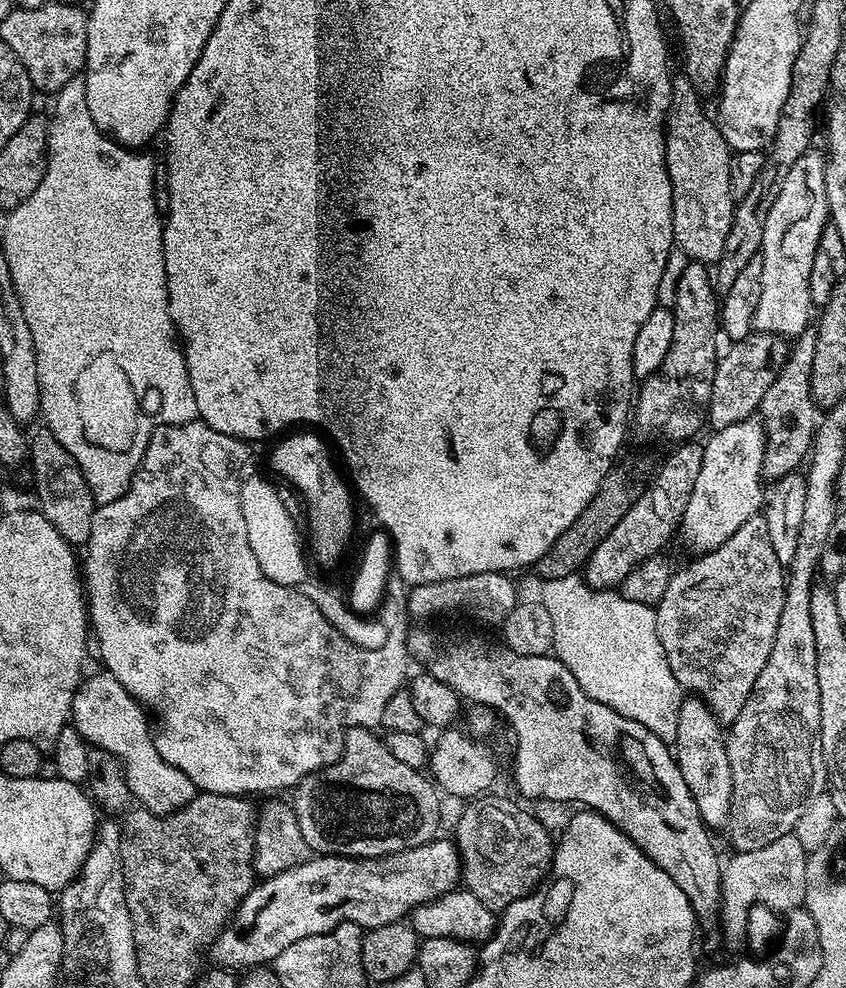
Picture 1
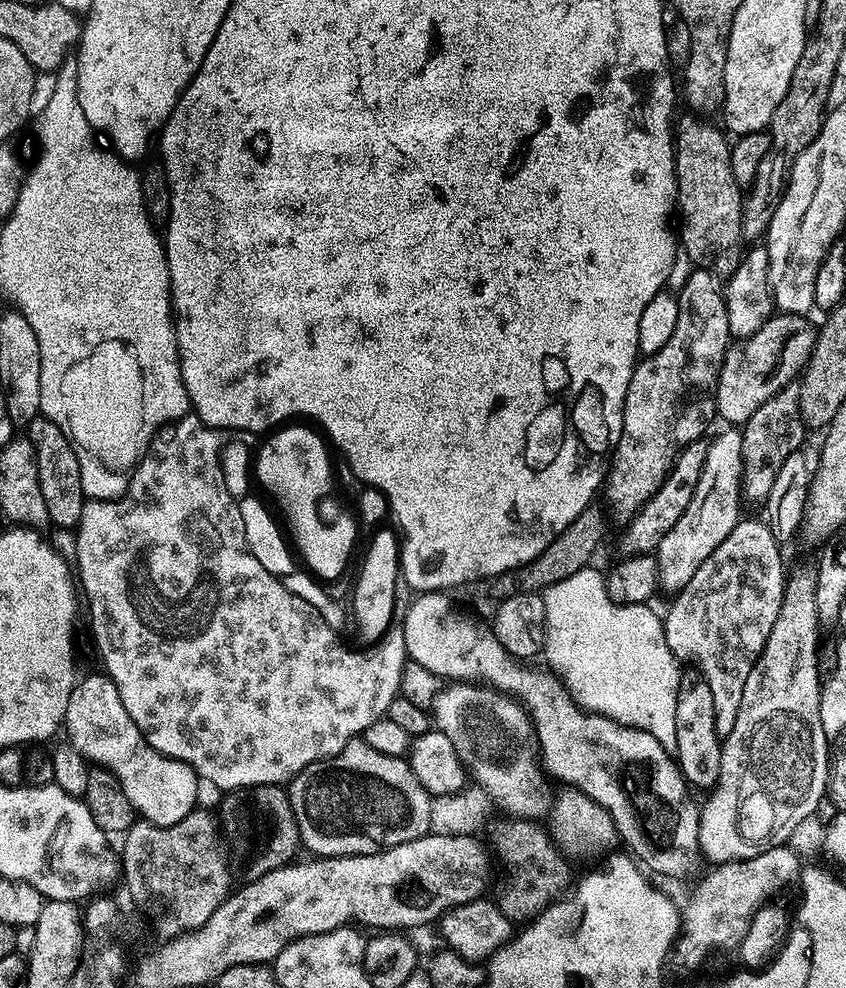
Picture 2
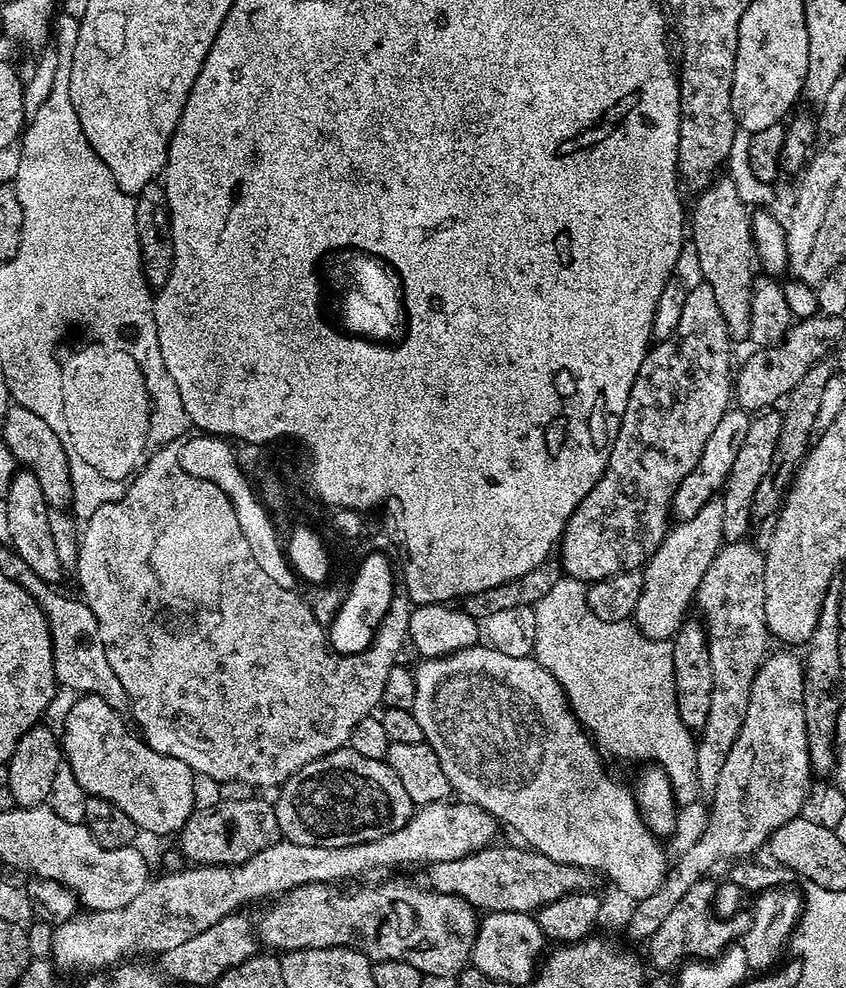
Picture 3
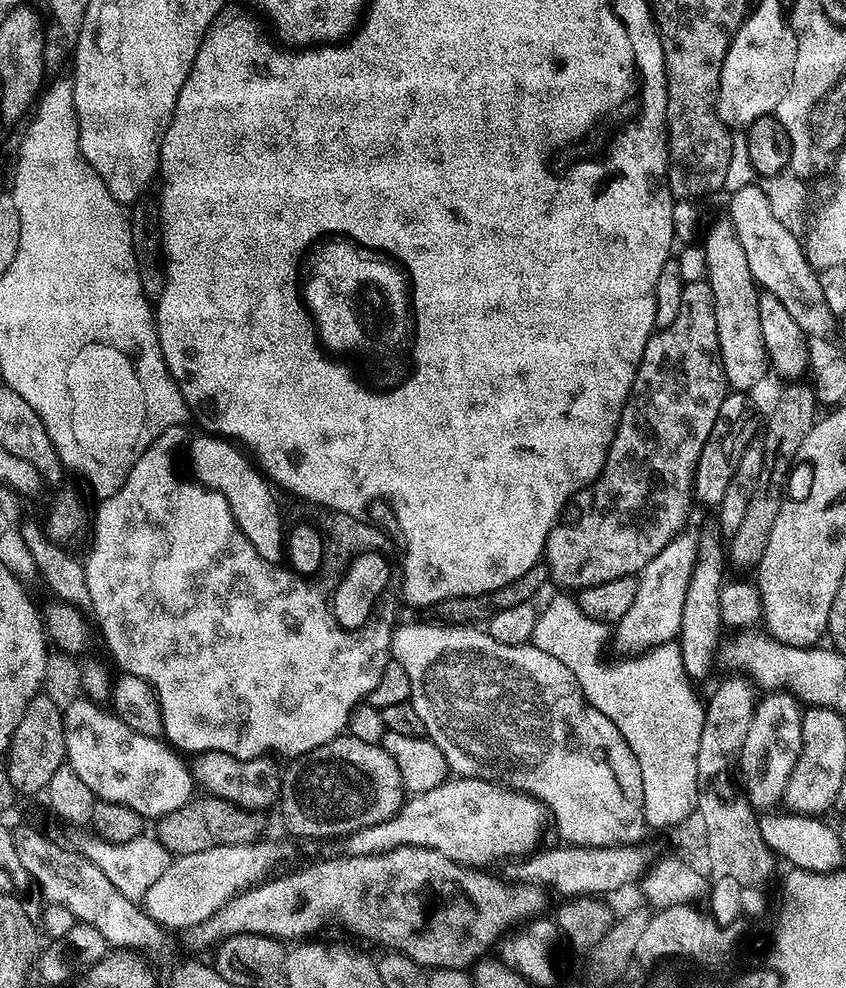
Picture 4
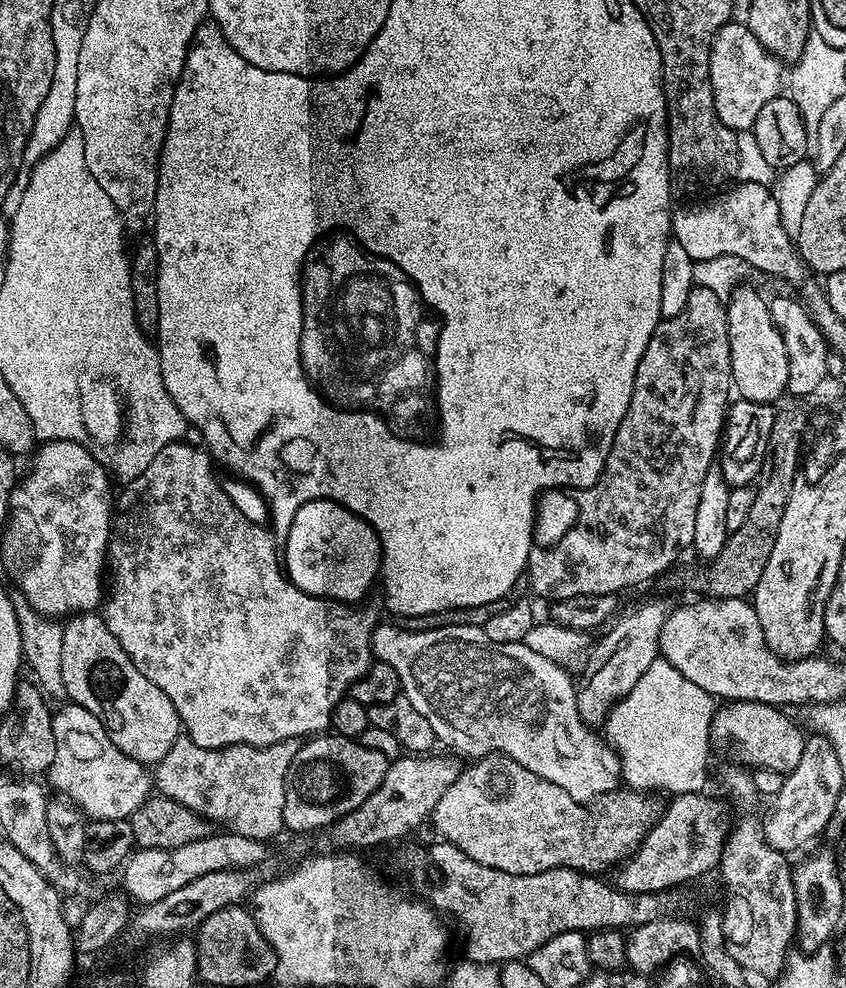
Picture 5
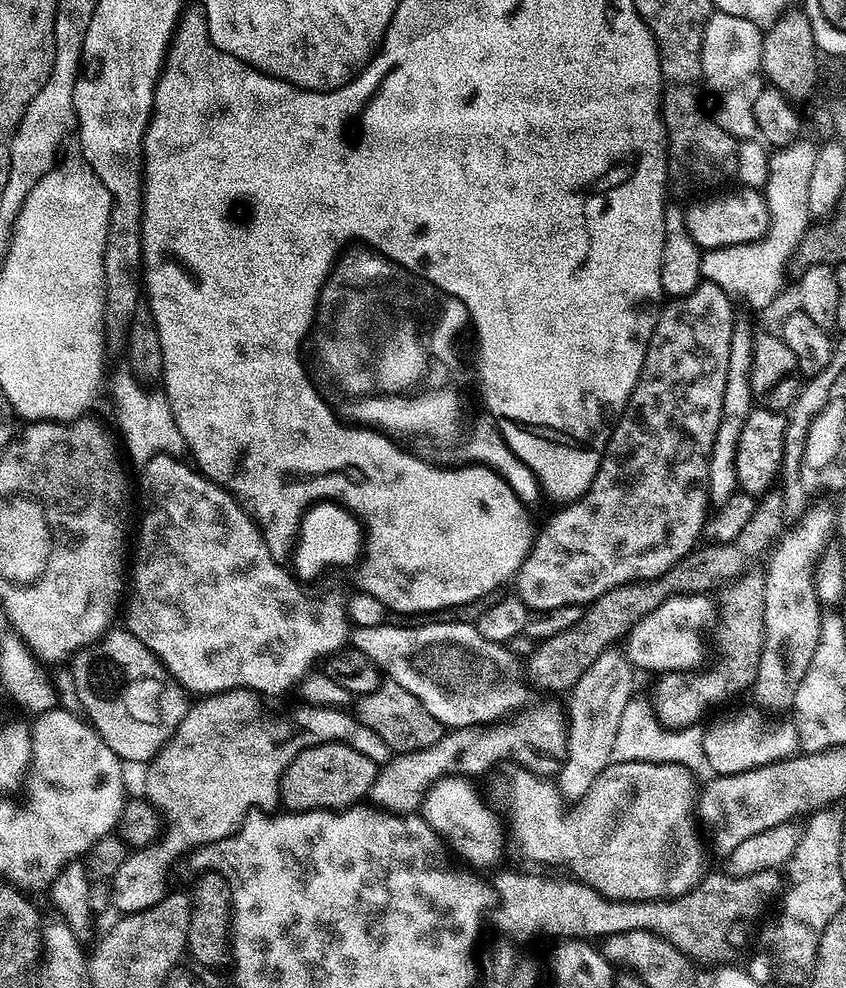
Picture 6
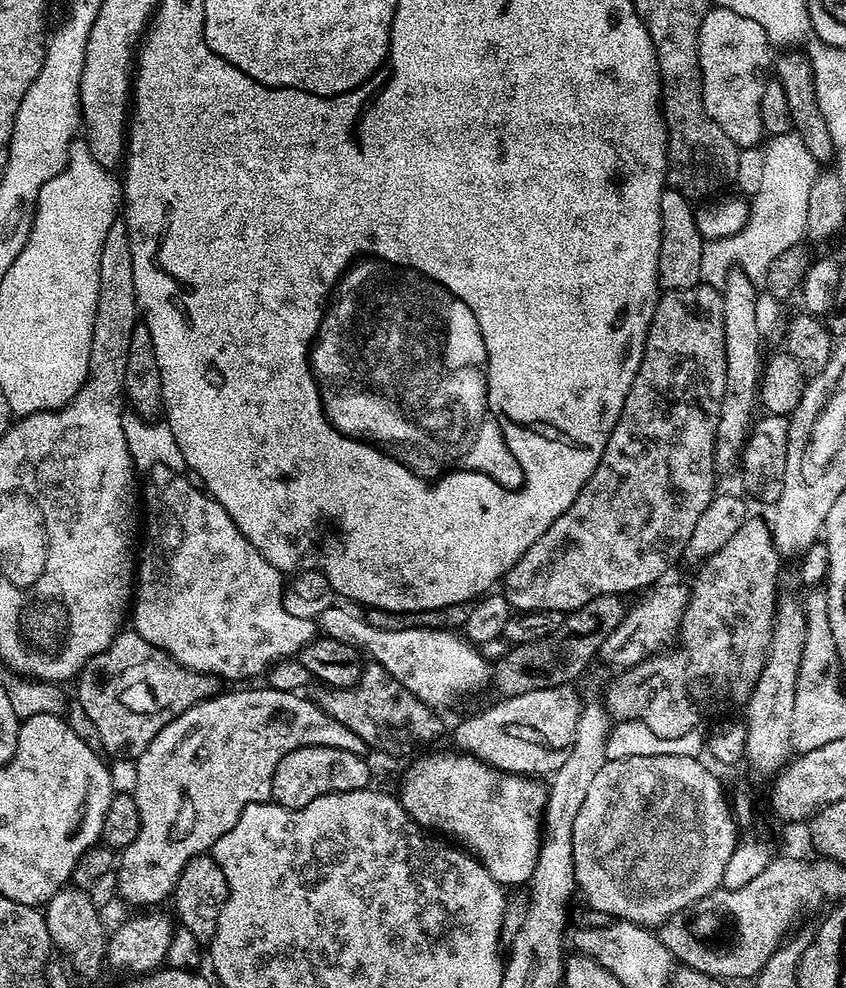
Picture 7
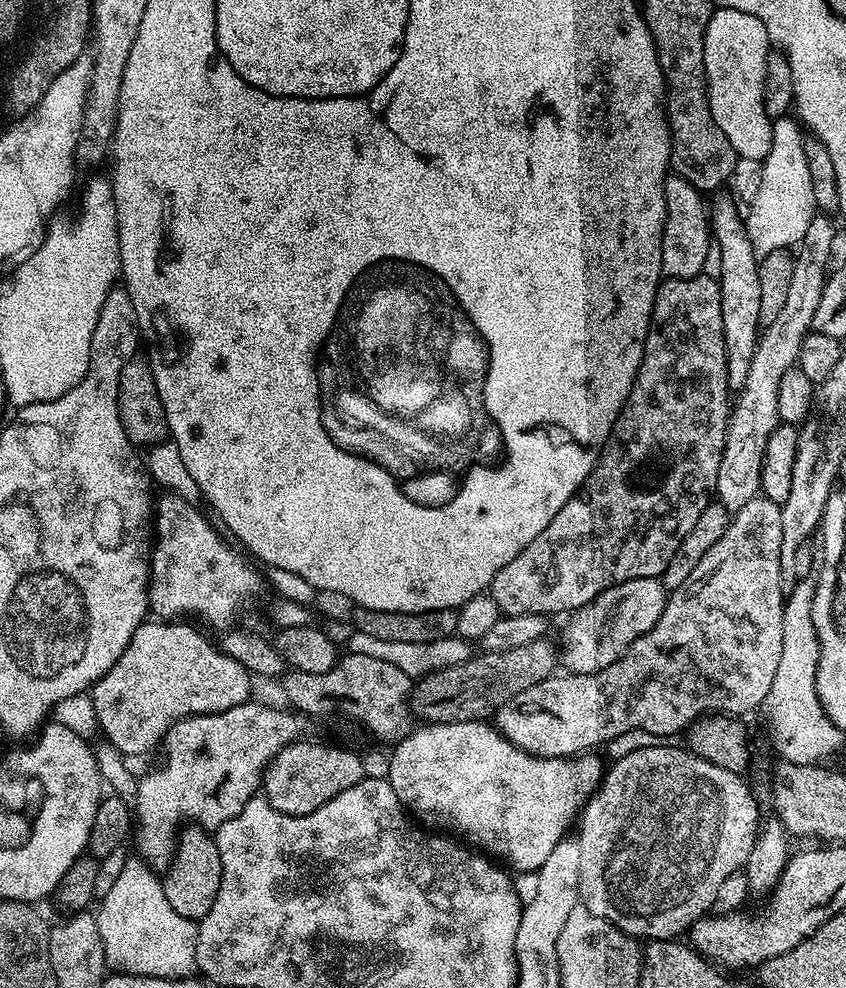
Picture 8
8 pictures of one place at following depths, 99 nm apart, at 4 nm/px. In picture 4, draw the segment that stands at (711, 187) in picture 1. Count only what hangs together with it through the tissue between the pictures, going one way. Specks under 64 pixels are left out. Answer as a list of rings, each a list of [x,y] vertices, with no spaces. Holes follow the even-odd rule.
[[[731,221],[722,222],[722,224],[714,225],[708,237],[702,241],[708,266],[706,279],[714,294],[714,318],[718,322],[718,346],[722,354],[722,366],[728,379],[728,387],[748,394],[753,391],[751,388],[758,387],[763,382],[764,375],[769,375],[770,372],[768,350],[762,338],[762,325],[758,322],[758,302],[761,289],[756,283],[754,274],[750,274],[750,262],[746,259],[746,250],[742,250],[742,242],[738,242],[738,234],[734,230],[734,226]]]

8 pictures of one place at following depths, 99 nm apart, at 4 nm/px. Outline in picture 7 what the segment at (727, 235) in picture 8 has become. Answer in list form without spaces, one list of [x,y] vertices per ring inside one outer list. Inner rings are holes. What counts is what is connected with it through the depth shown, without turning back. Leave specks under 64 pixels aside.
[[[733,269],[727,275],[726,282],[721,288],[723,294],[723,337],[726,345],[726,390],[722,390],[722,406],[718,414],[718,434],[714,438],[714,462],[717,473],[724,474],[737,467],[738,459],[745,441],[748,440],[748,431],[754,423],[754,415],[758,410],[758,393],[760,391],[760,374],[762,371],[762,355],[760,356],[760,344],[764,337],[757,329],[756,302],[760,295],[757,283],[742,270]]]

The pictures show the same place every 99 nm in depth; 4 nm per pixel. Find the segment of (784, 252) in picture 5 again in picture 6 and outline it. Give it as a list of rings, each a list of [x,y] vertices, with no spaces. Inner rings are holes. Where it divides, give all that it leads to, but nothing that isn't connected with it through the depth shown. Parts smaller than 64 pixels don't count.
[[[743,186],[737,189],[737,192],[724,190],[719,194],[697,199],[700,200],[697,204],[687,205],[684,208],[686,230],[700,249],[709,250],[729,248],[735,244],[753,244],[767,235],[768,202],[764,199],[763,191]]]

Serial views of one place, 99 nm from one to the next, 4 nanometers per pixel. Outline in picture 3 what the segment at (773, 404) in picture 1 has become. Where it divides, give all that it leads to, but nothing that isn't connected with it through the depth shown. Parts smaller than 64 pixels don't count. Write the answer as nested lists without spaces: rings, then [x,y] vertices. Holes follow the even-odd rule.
[[[764,410],[753,415],[748,421],[746,439],[742,441],[742,447],[734,458],[734,466],[730,466],[728,481],[722,489],[722,530],[724,531],[724,544],[733,544],[745,539],[749,534],[748,527],[754,523],[752,515],[752,503],[754,494],[762,483],[762,474],[770,466],[770,458],[774,458],[774,446],[778,442],[778,434],[782,434],[783,415],[779,411]]]

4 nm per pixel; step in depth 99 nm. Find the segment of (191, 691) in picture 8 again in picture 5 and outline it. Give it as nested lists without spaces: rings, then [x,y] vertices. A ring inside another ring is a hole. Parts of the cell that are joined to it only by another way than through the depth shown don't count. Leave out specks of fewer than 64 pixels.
[[[95,611],[75,613],[63,629],[62,680],[67,699],[94,714],[114,746],[128,757],[145,766],[158,764],[182,730],[173,702],[134,666],[106,627],[103,615]]]

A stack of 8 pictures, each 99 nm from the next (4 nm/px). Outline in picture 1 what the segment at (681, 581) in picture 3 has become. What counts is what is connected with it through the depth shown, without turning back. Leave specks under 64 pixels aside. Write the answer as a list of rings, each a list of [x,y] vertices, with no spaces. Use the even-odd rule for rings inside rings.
[[[749,418],[736,421],[730,426],[713,431],[704,444],[702,470],[698,482],[694,482],[694,494],[680,520],[679,535],[693,548],[693,553],[712,552],[738,526],[746,523],[765,507],[766,481],[763,477],[764,425],[759,419]]]

